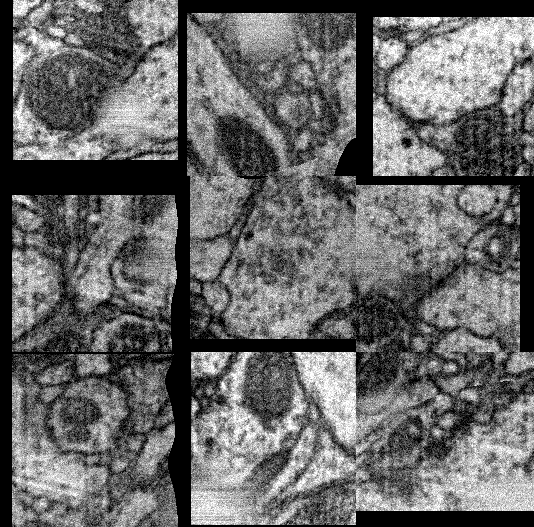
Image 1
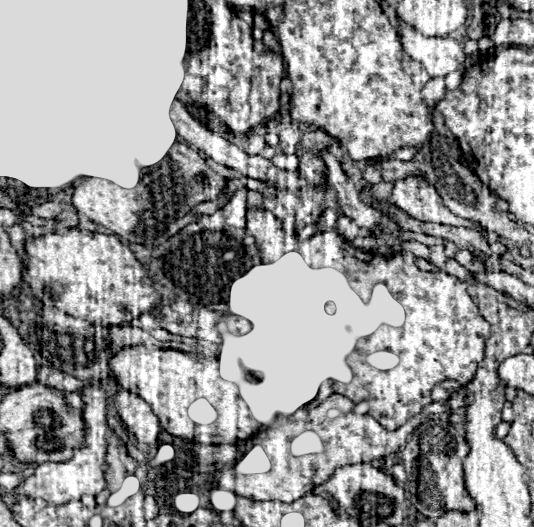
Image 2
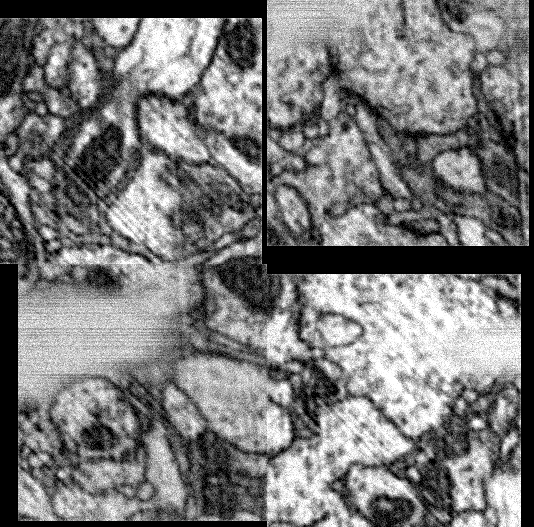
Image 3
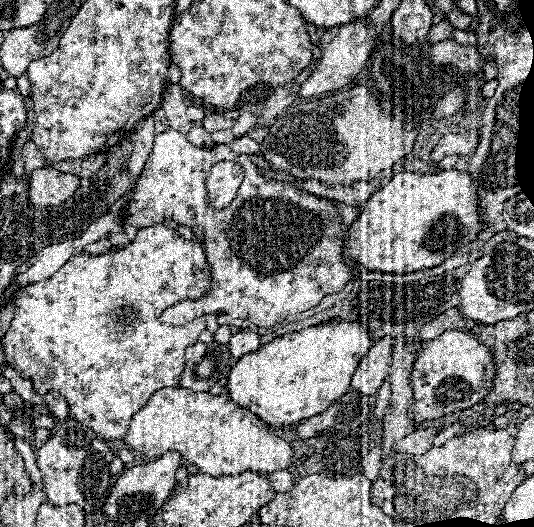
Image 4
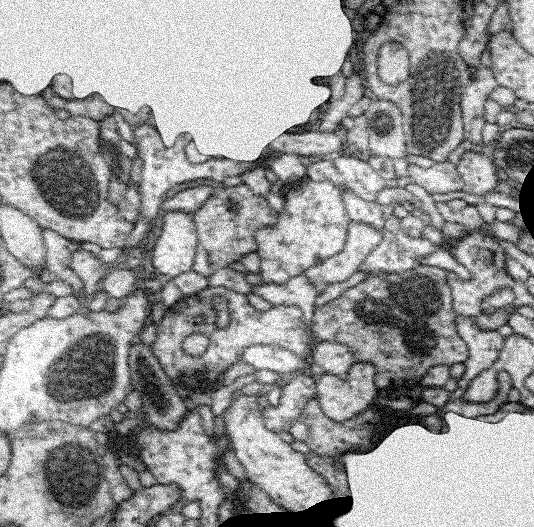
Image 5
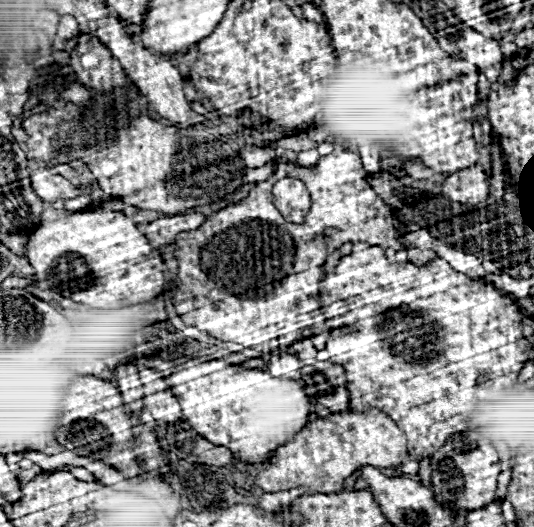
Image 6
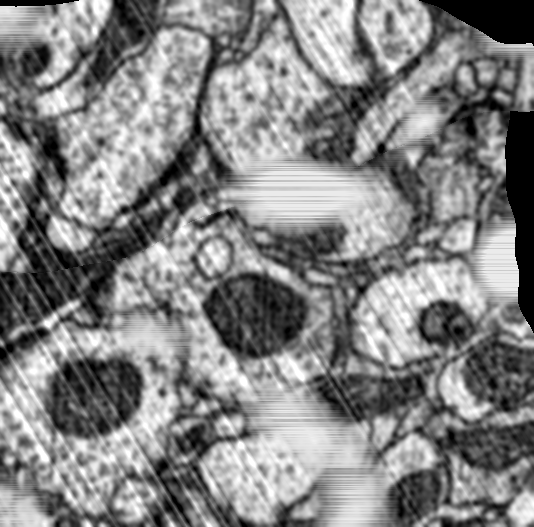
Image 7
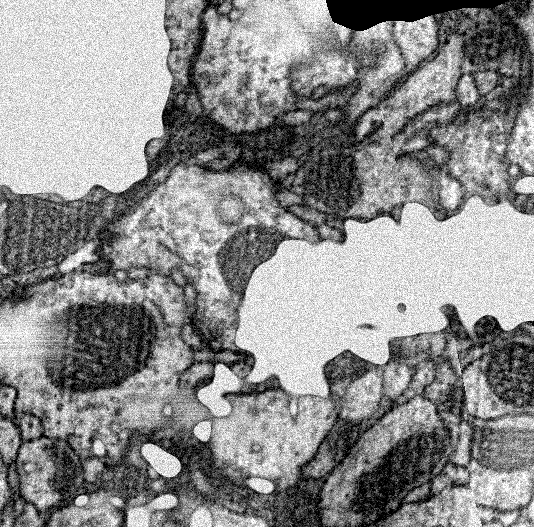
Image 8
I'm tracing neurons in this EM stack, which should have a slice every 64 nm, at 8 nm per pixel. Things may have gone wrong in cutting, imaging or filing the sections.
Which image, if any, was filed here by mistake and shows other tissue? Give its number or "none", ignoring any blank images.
5

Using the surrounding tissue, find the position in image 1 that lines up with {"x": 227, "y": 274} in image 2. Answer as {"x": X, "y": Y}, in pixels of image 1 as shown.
{"x": 52, "y": 99}

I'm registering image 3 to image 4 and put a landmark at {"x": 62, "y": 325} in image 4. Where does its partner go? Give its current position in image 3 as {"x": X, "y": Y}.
{"x": 454, "y": 328}

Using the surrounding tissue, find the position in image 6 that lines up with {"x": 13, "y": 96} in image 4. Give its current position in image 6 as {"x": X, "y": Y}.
{"x": 496, "y": 100}

